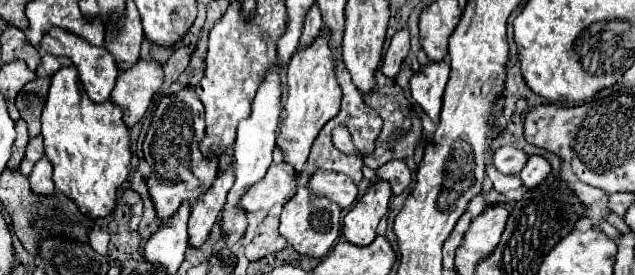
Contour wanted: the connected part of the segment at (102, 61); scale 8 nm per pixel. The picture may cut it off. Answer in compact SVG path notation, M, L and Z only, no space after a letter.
M53 27L49 29L49 33L45 33L45 37L41 39L41 49L45 53L51 53L51 55L63 55L63 57L71 57L73 59L73 65L77 65L79 69L79 79L85 87L85 91L91 95L93 101L101 103L101 101L107 101L109 95L111 95L111 89L115 87L115 79L117 79L117 73L119 73L119 67L117 63L113 61L111 53L105 49L105 47L93 47L89 41L85 41L83 37L77 37L75 33L69 33L61 27Z

